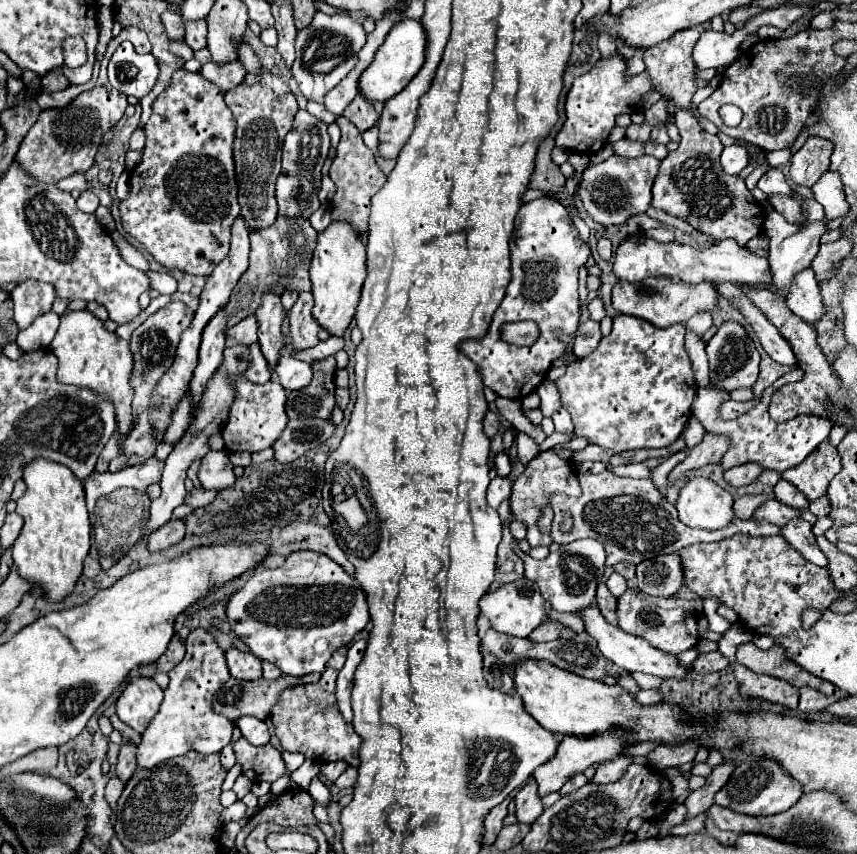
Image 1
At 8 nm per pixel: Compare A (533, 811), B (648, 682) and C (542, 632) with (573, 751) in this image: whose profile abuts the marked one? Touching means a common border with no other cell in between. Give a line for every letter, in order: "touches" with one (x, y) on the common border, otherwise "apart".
A: touches (536, 790)
B: apart
C: apart

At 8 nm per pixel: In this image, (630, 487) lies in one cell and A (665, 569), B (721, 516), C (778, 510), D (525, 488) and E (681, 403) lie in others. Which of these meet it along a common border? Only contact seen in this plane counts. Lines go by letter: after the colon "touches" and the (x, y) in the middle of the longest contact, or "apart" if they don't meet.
A: touches (656, 556)
B: touches (699, 527)
C: touches (767, 520)
D: touches (568, 494)
E: apart

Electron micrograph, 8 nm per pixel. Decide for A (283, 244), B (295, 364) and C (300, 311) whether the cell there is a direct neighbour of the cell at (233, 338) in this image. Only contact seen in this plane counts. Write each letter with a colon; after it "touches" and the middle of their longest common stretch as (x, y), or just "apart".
A: touches (239, 321)
B: apart
C: apart

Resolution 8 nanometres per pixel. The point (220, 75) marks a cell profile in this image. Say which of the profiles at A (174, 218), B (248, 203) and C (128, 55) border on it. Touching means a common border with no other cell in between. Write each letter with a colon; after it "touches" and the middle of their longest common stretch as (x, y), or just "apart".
A: touches (211, 82)
B: touches (237, 84)
C: apart

